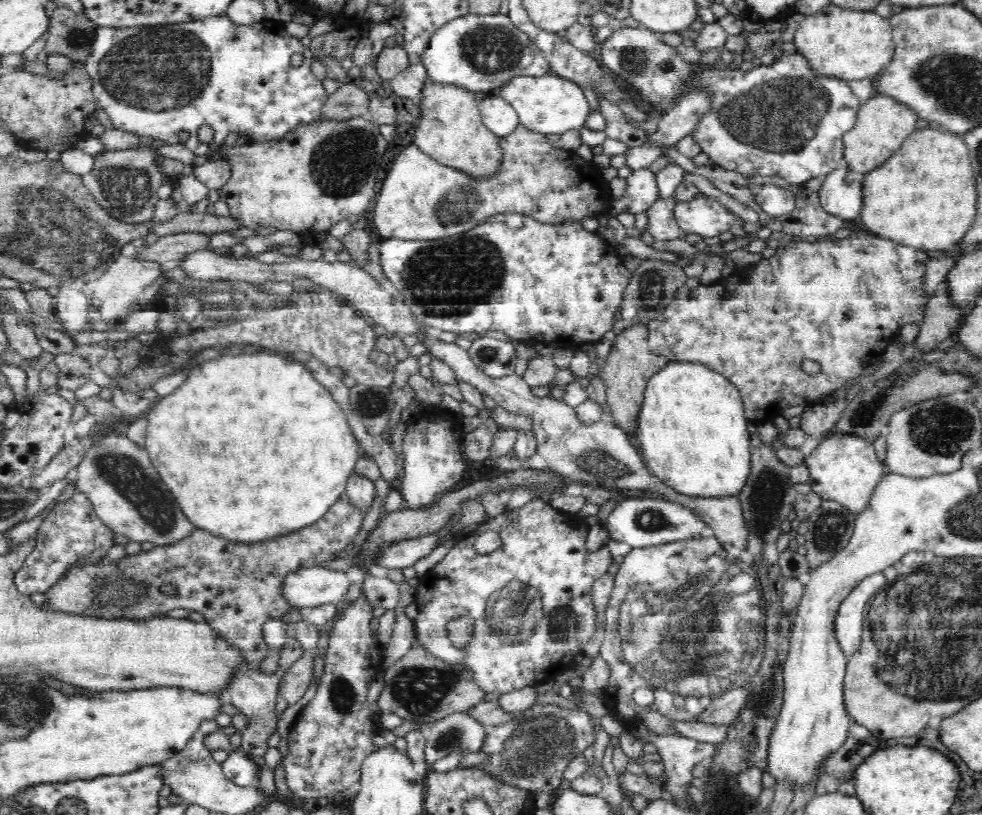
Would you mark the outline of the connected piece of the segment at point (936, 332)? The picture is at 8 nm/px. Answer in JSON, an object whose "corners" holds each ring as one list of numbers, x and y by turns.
{"corners":[[943,281,927,300,925,318,919,324,919,333,913,345,922,353,936,351,942,341,949,336,954,337,961,318,964,315,949,299,948,285]]}

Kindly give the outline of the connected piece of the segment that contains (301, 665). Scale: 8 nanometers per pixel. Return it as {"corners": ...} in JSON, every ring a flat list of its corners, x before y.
{"corners":[[304,650,304,656,290,666,279,685,280,696,288,705,298,703,314,679,313,652]]}

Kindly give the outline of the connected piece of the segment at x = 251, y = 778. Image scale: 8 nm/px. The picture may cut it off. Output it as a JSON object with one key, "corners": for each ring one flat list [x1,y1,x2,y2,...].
{"corners":[[239,748,234,750,234,752,229,752,229,754,226,761,221,764,226,778,239,787,257,786,260,780,260,773,256,762,251,760]]}

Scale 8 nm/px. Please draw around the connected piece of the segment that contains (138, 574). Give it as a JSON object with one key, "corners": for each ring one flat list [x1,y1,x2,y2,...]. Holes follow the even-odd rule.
{"corners":[[339,498,329,511,316,523,294,531,292,534,282,535,278,539,270,539,260,543,234,543,223,539,208,531,196,529,190,536,169,544,166,547,155,546,148,551,140,551,135,555,126,555,118,561,110,561,98,568,74,568,58,588,51,588,45,592,46,600,39,608,49,609,50,612,68,612,90,617,106,617,109,619,128,618,134,620,152,617,166,617,166,613,174,608,186,608,189,612,200,612,218,638,226,643,238,647,242,651,244,662,250,668,258,669,260,662,268,656,270,647,264,641,263,626,270,619,282,619,285,614,296,610,286,602,282,595,282,580,288,572,298,568,322,567,326,562,338,558,340,552,349,550,362,524,364,512,356,508,346,498],[164,584,172,584,177,588,172,596,158,592]]}

